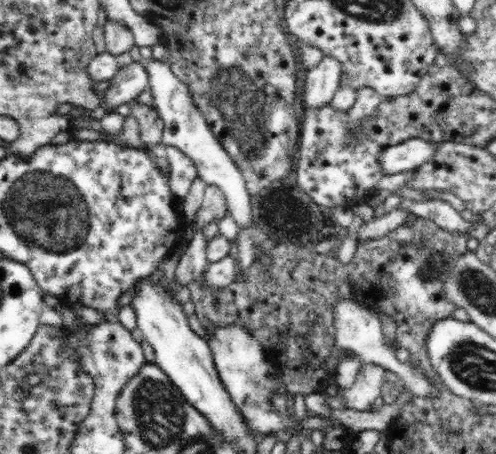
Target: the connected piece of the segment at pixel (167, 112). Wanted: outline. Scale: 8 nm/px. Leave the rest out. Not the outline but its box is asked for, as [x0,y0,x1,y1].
[143,60,254,228]

